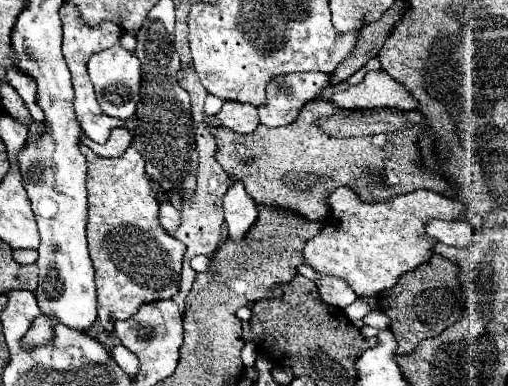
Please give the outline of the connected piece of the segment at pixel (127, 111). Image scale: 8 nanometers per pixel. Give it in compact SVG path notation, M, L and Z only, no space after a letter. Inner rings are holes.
M115 44L109 50L93 54L89 58L87 68L89 68L89 76L91 76L91 82L95 86L95 94L97 94L97 102L101 106L101 110L107 116L129 120L135 114L137 92L139 92L139 82L141 82L137 56L129 54L125 48L121 48L121 44Z

